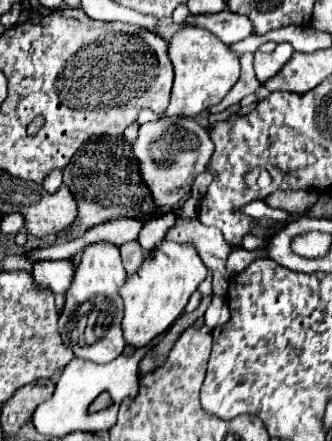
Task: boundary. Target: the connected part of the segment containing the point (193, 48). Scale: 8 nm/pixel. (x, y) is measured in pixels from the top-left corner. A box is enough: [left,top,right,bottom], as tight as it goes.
[165,28,241,116]

